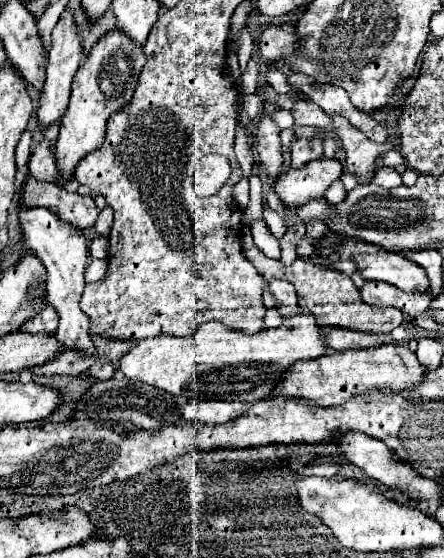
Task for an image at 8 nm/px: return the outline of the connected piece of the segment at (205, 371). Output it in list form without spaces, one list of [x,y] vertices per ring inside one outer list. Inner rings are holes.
[[[294,314],[286,318],[280,328],[268,328],[256,336],[228,332],[224,324],[208,322],[198,328],[194,338],[158,336],[138,342],[118,360],[116,370],[130,380],[140,380],[142,384],[188,400],[214,398],[258,402],[272,396],[274,384],[296,360],[310,360],[328,352],[324,346],[326,332],[328,330],[318,328],[308,314]]]

